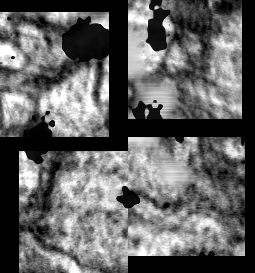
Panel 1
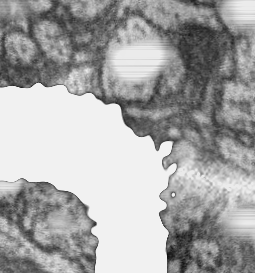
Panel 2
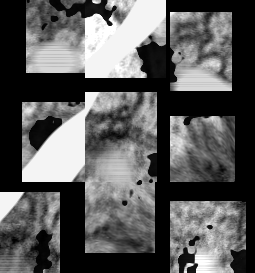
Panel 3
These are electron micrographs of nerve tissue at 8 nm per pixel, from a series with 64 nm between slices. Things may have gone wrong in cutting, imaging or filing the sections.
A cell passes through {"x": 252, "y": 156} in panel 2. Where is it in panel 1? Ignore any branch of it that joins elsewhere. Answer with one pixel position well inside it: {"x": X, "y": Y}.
{"x": 236, "y": 153}

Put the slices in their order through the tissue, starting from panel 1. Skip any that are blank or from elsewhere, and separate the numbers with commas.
1, 3, 2

